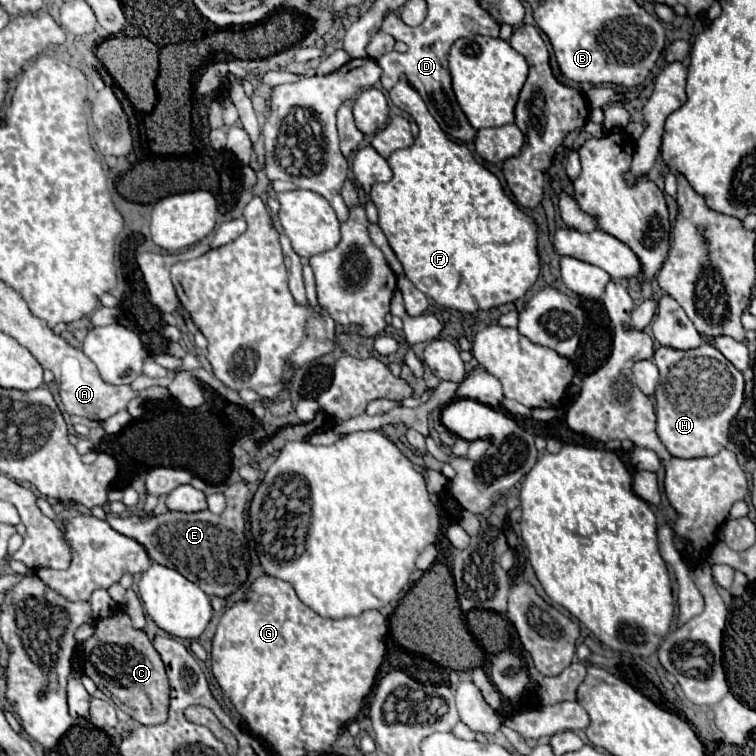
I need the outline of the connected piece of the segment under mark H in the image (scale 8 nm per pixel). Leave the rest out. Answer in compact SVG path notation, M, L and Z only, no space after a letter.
M701 345L691 351L675 351L667 347L657 347L655 365L659 367L659 389L657 399L657 435L673 457L693 459L693 457L711 457L717 455L729 443L729 423L743 403L743 375L737 371L717 349L711 345Z

